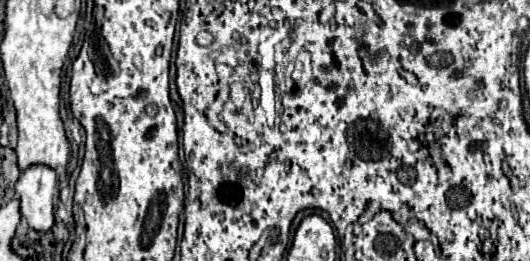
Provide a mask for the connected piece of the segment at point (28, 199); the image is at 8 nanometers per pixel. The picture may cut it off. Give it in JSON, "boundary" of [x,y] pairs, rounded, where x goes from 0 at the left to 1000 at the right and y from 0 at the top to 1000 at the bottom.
{"boundary":[[[60,628],[38,659],[30,736],[38,751],[38,812],[64,881],[94,881],[102,866],[102,751],[109,674],[102,644]]]}

